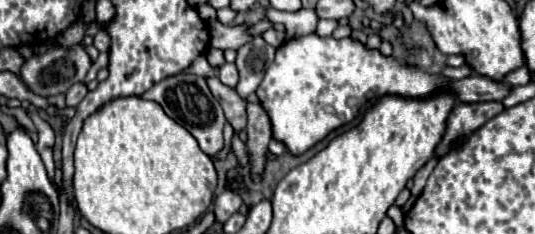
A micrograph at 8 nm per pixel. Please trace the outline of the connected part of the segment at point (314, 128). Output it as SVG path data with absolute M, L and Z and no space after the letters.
M307 34L291 38L277 48L275 60L269 66L257 96L273 126L273 138L283 142L287 152L301 156L333 130L349 124L359 116L363 104L383 96L401 98L429 98L433 94L453 92L459 102L487 102L503 100L509 86L485 76L467 76L463 80L449 80L439 74L419 70L415 64L399 62L395 56L383 56L379 50L367 48L355 38L321 38Z

